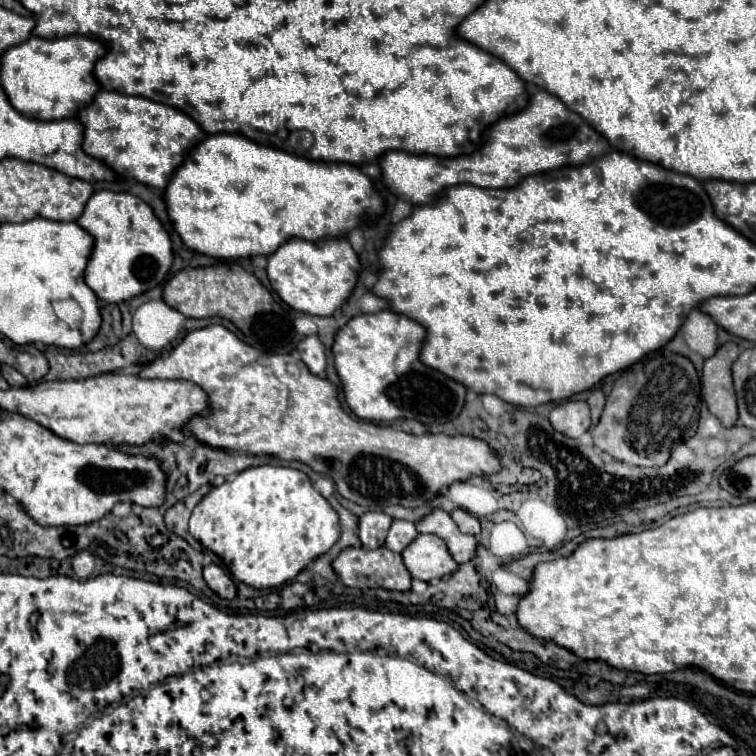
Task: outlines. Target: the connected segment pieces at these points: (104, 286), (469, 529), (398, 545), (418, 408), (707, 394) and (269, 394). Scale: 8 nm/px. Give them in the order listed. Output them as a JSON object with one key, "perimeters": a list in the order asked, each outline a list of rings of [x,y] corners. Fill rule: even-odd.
{"perimeters":[[[[97,191],[89,197],[77,225],[93,237],[93,251],[85,269],[85,283],[107,303],[129,301],[165,281],[173,263],[171,239],[151,207],[131,193]]],[[[455,509],[451,511],[451,517],[453,521],[459,525],[459,531],[461,533],[467,533],[467,535],[479,535],[479,519],[475,515],[471,515],[469,511],[465,509]]],[[[395,519],[391,523],[391,529],[387,533],[387,539],[385,539],[385,547],[395,551],[395,553],[401,553],[413,539],[417,537],[417,531],[415,531],[415,525],[411,521],[403,521],[403,519]]],[[[391,309],[357,315],[349,319],[333,341],[333,363],[343,383],[347,407],[367,421],[417,419],[425,425],[455,419],[465,403],[467,389],[447,375],[429,369],[419,361],[425,327]]],[[[733,341],[723,343],[717,353],[705,359],[701,387],[703,399],[709,411],[725,425],[733,427],[737,423],[737,403],[731,379],[731,365],[739,355],[739,347]]],[[[209,325],[203,329],[187,331],[187,335],[171,349],[171,353],[145,363],[139,371],[139,377],[185,379],[193,381],[207,393],[209,413],[191,417],[183,427],[185,433],[193,435],[201,443],[223,451],[275,455],[285,461],[301,461],[313,471],[329,475],[335,481],[337,491],[345,499],[365,507],[383,509],[395,503],[403,503],[405,507],[417,507],[427,503],[435,495],[445,493],[453,481],[465,481],[471,475],[491,475],[499,469],[497,455],[481,439],[465,435],[451,437],[445,433],[413,435],[401,429],[395,431],[391,427],[373,425],[361,419],[357,421],[341,407],[337,399],[337,387],[331,381],[309,373],[307,365],[297,359],[297,355],[267,353],[267,359],[263,361],[261,351],[255,351],[255,347],[243,343],[233,331],[223,325]]]]}

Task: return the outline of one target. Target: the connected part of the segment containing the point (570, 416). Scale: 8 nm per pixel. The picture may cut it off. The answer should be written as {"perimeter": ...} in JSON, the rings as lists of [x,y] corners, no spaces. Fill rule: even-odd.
{"perimeter":[[[579,399],[563,401],[551,409],[549,421],[551,421],[553,429],[557,429],[559,433],[565,433],[567,437],[577,439],[591,425],[589,405],[585,401],[579,401]]]}

